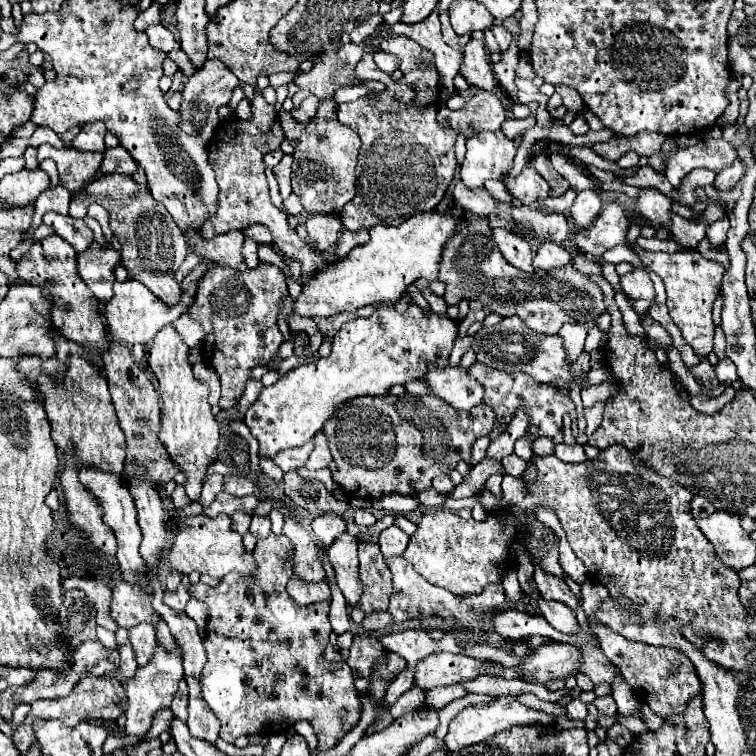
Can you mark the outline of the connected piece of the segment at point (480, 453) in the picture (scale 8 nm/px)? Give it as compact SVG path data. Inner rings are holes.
M480 438L480 440L476 440L476 444L472 446L472 458L470 458L470 462L468 462L470 468L474 468L474 466L486 456L486 448L488 448L488 444L490 444L488 438Z

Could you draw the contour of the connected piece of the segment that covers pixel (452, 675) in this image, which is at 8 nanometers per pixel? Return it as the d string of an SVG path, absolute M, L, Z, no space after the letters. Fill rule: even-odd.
M434 652L426 660L418 662L416 686L420 686L422 690L430 690L436 686L458 684L462 680L474 680L478 676L488 674L486 662L488 660L468 658L462 654Z

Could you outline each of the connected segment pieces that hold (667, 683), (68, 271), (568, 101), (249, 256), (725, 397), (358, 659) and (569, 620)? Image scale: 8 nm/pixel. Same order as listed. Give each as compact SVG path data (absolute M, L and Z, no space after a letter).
M590 624L590 628L598 636L600 648L606 654L606 658L618 666L618 670L622 672L622 676L634 690L636 698L648 704L648 708L654 714L662 718L668 718L672 714L682 714L688 702L700 694L702 688L696 676L696 670L692 668L692 662L680 650L624 640L624 636L612 632L610 628L604 628L602 624Z
M48 238L34 244L18 262L16 272L26 284L40 286L42 296L52 300L50 322L60 332L60 336L76 344L86 344L86 348L94 350L98 356L108 352L106 328L98 308L100 302L92 296L92 292L80 280L80 274L76 270L76 250L66 240Z
M556 86L556 92L562 96L562 102L568 110L580 110L584 108L582 100L580 100L580 94L574 90L574 88L568 88L568 86Z
M252 238L244 242L244 250L242 252L244 252L244 260L246 260L246 264L250 264L250 268L258 266L258 262L260 262L258 254L256 254L256 248L258 248L258 244Z
M730 386L730 388L726 388L726 392L724 394L720 394L720 396L716 396L716 398L710 398L710 396L706 396L706 394L694 394L692 396L692 406L698 410L698 412L704 412L704 414L710 414L710 412L716 412L716 410L720 410L724 404L728 404L732 398L734 398L734 388Z
M354 636L352 646L350 646L350 656L346 660L346 664L352 668L352 676L354 676L354 686L358 688L358 692L366 694L368 690L368 680L372 674L372 664L384 656L384 646L380 644L378 638L370 638L370 636Z
M538 596L538 608L542 616L548 620L548 624L564 634L574 634L580 628L576 620L576 612L556 600L544 600L542 596Z

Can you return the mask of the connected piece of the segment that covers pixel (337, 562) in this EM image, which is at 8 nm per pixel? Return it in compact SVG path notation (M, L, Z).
M344 534L328 548L328 560L336 572L336 584L342 590L348 608L354 608L364 592L358 576L358 544L352 544L352 536Z

